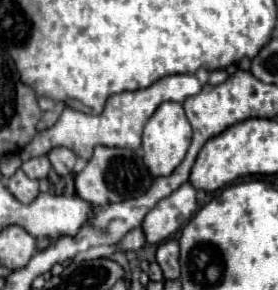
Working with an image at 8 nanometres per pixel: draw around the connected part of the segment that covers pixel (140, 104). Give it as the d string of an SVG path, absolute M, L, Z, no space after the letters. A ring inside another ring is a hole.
M185 73L185 75L169 75L163 77L159 81L155 81L151 87L145 89L137 89L137 91L123 91L117 95L111 95L105 103L105 109L101 115L89 115L89 113L81 113L81 111L73 111L69 107L65 107L65 111L61 113L59 121L37 133L33 137L33 141L23 149L21 159L27 161L31 157L39 157L39 155L47 155L53 147L67 147L71 151L75 151L77 157L81 157L83 161L89 161L93 155L93 149L97 145L105 145L105 147L129 147L129 149L139 149L141 147L141 133L143 133L143 125L147 123L147 119L155 113L155 109L163 103L163 101L177 101L183 103L187 97L197 95L201 91L201 83L195 75Z

